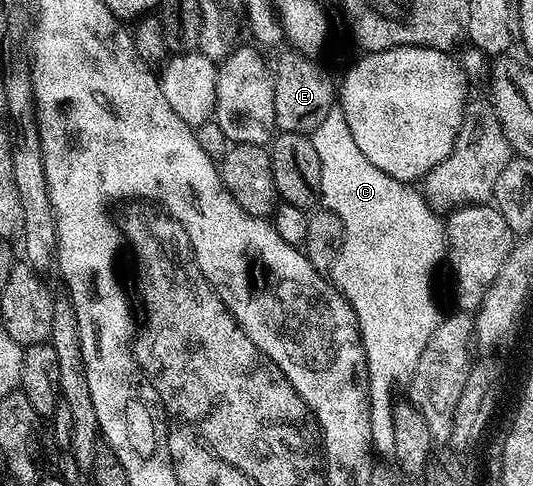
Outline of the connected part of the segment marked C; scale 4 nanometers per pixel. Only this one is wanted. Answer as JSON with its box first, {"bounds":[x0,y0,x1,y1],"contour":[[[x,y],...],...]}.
{"bounds":[310,108,447,458],"contour":[[[331,108],[329,114],[325,114],[321,126],[310,133],[310,138],[313,150],[317,150],[317,158],[321,158],[319,196],[322,207],[335,212],[337,218],[341,218],[343,227],[343,245],[339,247],[337,258],[329,269],[329,279],[353,306],[359,337],[363,339],[371,399],[371,447],[376,457],[391,458],[395,454],[391,392],[397,380],[410,381],[417,366],[417,358],[421,358],[421,350],[425,350],[425,342],[429,342],[433,330],[437,330],[439,325],[441,311],[435,305],[431,279],[447,255],[447,229],[435,209],[428,206],[418,187],[385,174],[385,170],[377,170],[377,166],[373,166],[373,162],[361,154],[357,142],[353,142],[353,134],[349,134],[349,122],[345,122],[342,108]]]}

